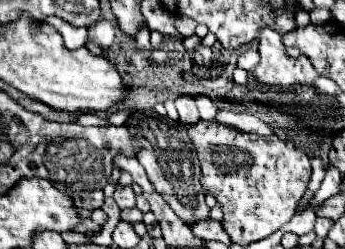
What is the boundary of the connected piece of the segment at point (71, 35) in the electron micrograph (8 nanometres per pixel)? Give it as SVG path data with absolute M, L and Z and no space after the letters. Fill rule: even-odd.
M47 17L45 23L49 23L53 29L57 29L63 35L67 49L79 49L87 41L87 29L85 27L71 27L69 23L65 23L63 19L57 19L57 17Z

